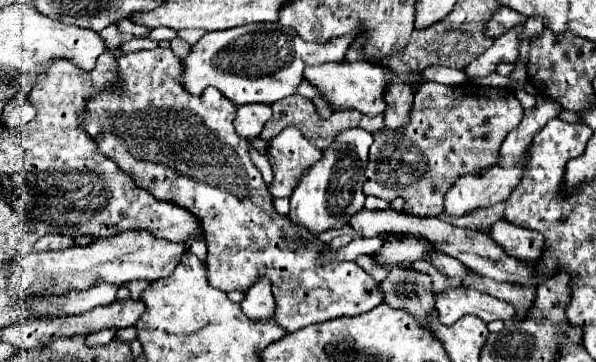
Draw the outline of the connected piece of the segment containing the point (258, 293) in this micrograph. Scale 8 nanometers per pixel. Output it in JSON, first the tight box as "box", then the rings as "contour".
{"box":[241,280,275,320],"contour":[[[257,280],[244,295],[241,308],[243,314],[255,318],[255,320],[265,320],[269,316],[273,316],[275,312],[275,300],[271,294],[271,282],[269,280]]]}

